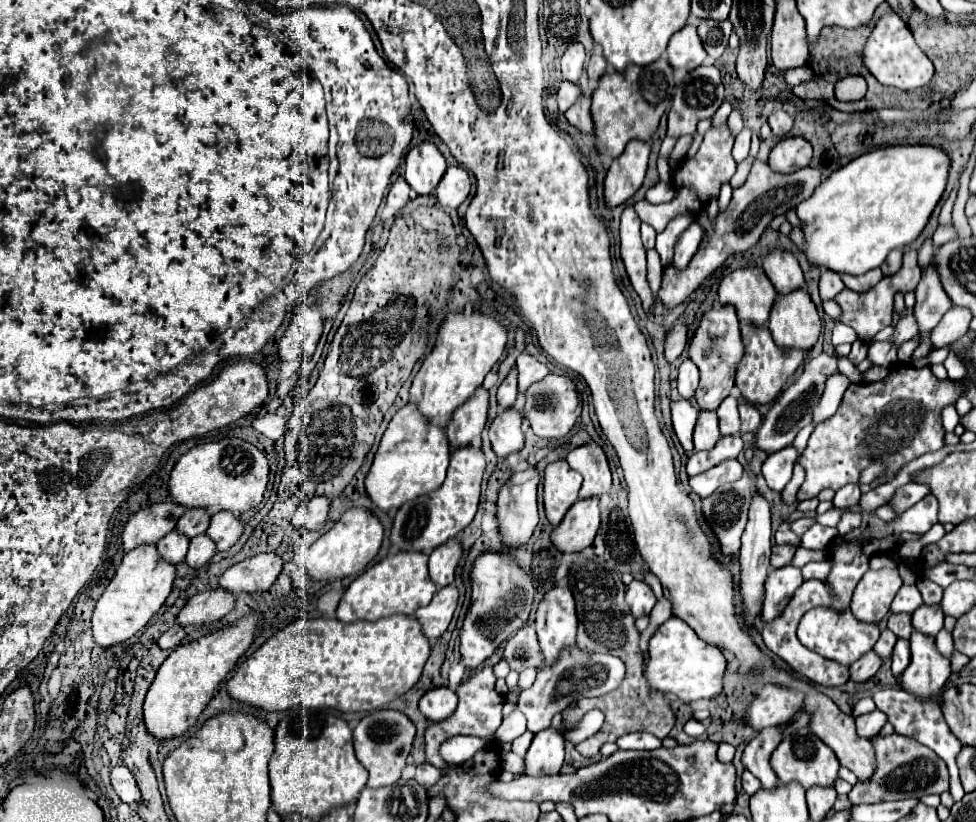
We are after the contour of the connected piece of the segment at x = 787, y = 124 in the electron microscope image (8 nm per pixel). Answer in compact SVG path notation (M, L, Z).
M778 109L776 113L772 113L768 117L768 123L772 127L772 133L776 137L780 137L780 139L786 137L786 135L790 135L790 131L792 131L792 117L786 111L782 111L782 109Z

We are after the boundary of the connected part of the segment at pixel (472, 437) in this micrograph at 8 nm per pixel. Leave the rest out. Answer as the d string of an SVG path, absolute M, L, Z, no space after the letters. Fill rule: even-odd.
M484 387L476 389L476 395L464 403L464 407L458 407L452 413L452 419L448 421L446 435L450 439L452 449L474 445L480 439L480 433L486 425L486 411L488 411L488 391Z

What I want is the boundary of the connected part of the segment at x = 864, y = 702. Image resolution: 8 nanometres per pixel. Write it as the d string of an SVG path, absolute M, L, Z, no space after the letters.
M864 697L864 699L860 699L860 701L854 705L852 715L854 715L854 717L858 717L858 715L870 713L870 711L874 711L874 709L876 709L876 705L872 703L872 699L870 699L870 697Z

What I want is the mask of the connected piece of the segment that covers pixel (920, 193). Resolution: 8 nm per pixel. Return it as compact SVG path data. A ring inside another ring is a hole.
M902 145L870 151L834 171L796 207L804 231L802 251L810 265L860 275L884 263L892 249L910 245L940 201L950 159L930 145Z

